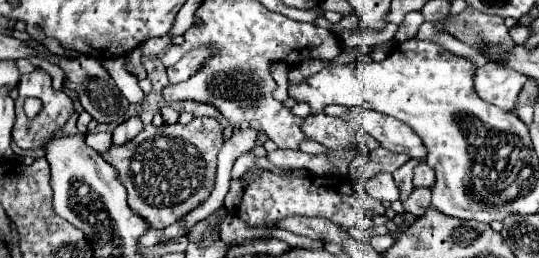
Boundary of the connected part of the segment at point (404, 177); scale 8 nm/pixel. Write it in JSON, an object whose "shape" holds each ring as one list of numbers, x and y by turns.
{"shape":[[409,159,409,163,405,163,403,167,399,167,399,169,393,173,393,179,395,179,395,183,397,183,399,191,401,191,401,197,399,197,401,201,405,201,405,199,411,195,411,191,413,191,411,179,413,179,413,169,415,169,417,163,421,163,421,161]]}

